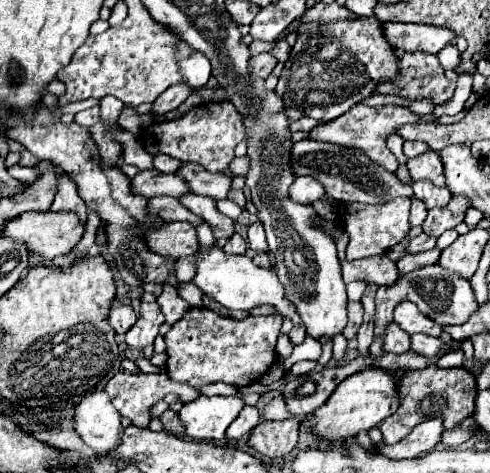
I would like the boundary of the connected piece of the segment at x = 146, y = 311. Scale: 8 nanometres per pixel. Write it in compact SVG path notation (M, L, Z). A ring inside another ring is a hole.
M141 303L135 325L125 333L125 343L133 349L145 349L147 345L153 345L153 339L157 337L159 325L163 321L165 317L157 303Z

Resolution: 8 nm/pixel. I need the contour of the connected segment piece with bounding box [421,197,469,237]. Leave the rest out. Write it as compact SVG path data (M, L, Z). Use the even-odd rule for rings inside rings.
M453 197L445 209L429 211L427 221L421 227L427 235L439 237L445 229L453 229L457 223L463 221L467 207L469 207L469 203L463 197Z

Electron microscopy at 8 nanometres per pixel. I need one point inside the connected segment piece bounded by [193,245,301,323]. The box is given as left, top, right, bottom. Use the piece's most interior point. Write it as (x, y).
(233, 280)

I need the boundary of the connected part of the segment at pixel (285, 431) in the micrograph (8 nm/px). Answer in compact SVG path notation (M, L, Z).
M283 419L283 421L261 421L253 427L247 445L267 457L283 457L293 451L299 437L301 419Z

